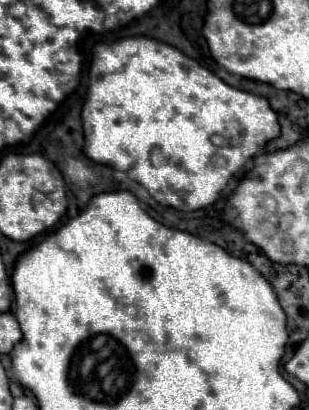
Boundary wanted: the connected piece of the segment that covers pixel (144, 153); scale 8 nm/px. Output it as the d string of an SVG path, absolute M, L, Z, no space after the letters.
M125 37L95 45L81 119L85 157L127 173L141 183L157 203L179 211L195 211L215 203L221 193L219 189L225 189L229 179L269 139L279 135L277 113L265 97L227 85L173 45L151 37Z

